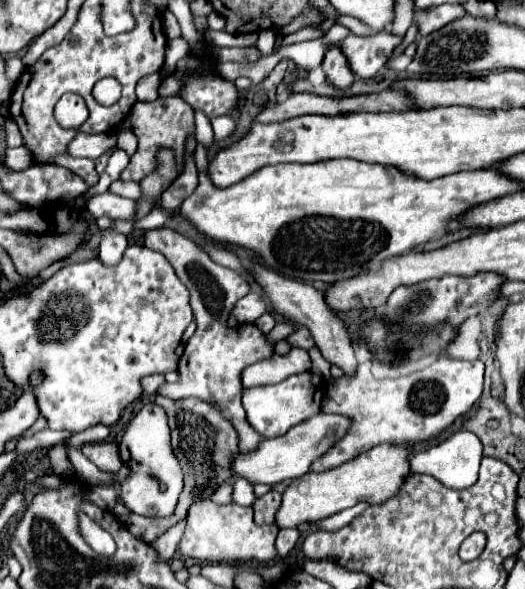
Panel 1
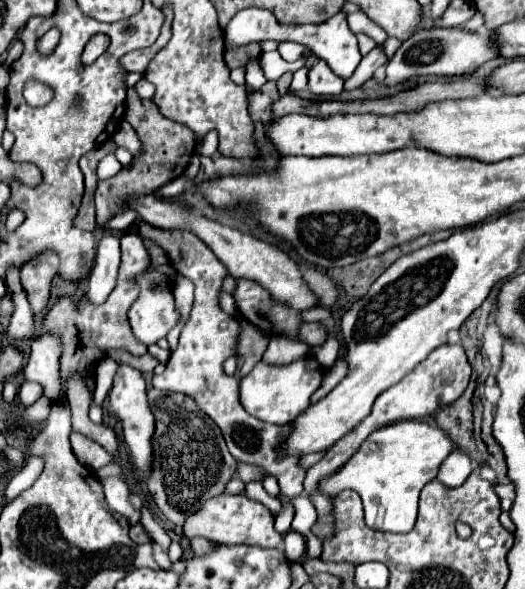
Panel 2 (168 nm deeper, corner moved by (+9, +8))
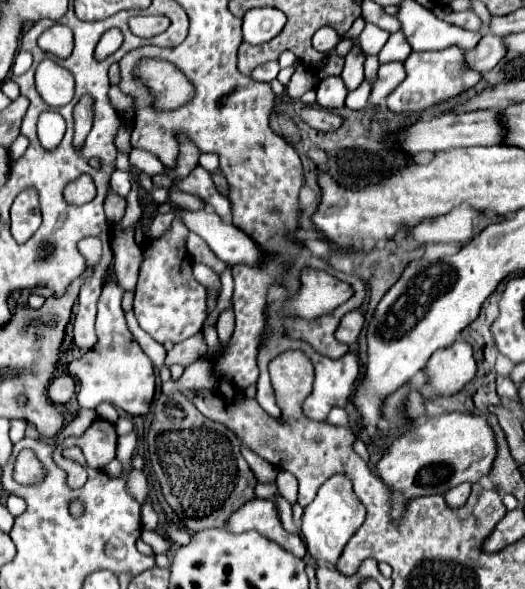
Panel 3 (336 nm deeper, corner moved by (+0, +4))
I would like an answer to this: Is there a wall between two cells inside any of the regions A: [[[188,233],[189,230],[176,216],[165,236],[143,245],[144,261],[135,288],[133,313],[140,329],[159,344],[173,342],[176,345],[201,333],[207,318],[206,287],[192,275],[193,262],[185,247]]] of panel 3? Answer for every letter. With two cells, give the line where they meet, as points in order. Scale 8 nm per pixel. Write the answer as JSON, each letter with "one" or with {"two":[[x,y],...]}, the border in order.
{"A":"one"}

